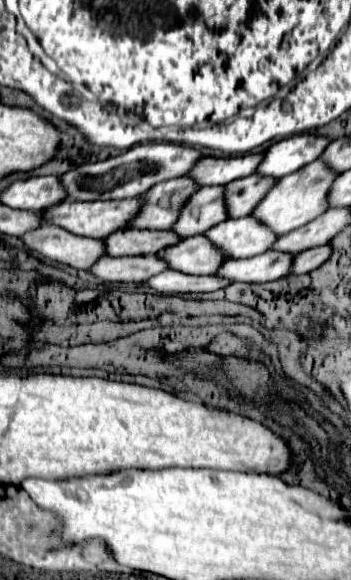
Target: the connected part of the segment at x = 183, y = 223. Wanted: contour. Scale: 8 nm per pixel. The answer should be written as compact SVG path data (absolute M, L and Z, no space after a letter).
M205 186L199 188L181 208L171 232L179 238L191 238L203 234L215 226L215 222L223 222L227 218L223 204L223 186Z

